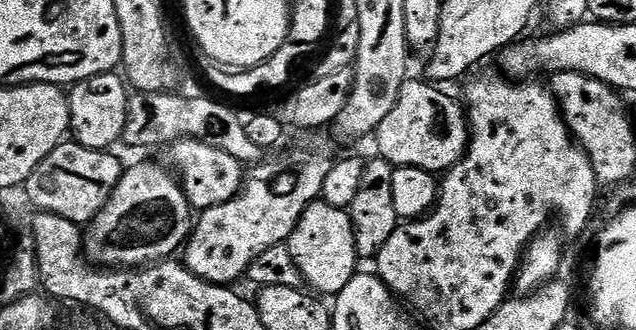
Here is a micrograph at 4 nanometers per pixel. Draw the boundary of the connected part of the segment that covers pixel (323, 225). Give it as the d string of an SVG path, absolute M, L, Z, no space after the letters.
M323 201L313 203L303 213L303 217L299 217L295 229L288 237L287 246L295 265L299 267L302 280L306 284L310 283L314 292L322 291L317 292L322 296L336 297L347 285L347 281L358 274L359 256L355 233L346 208L327 205Z

